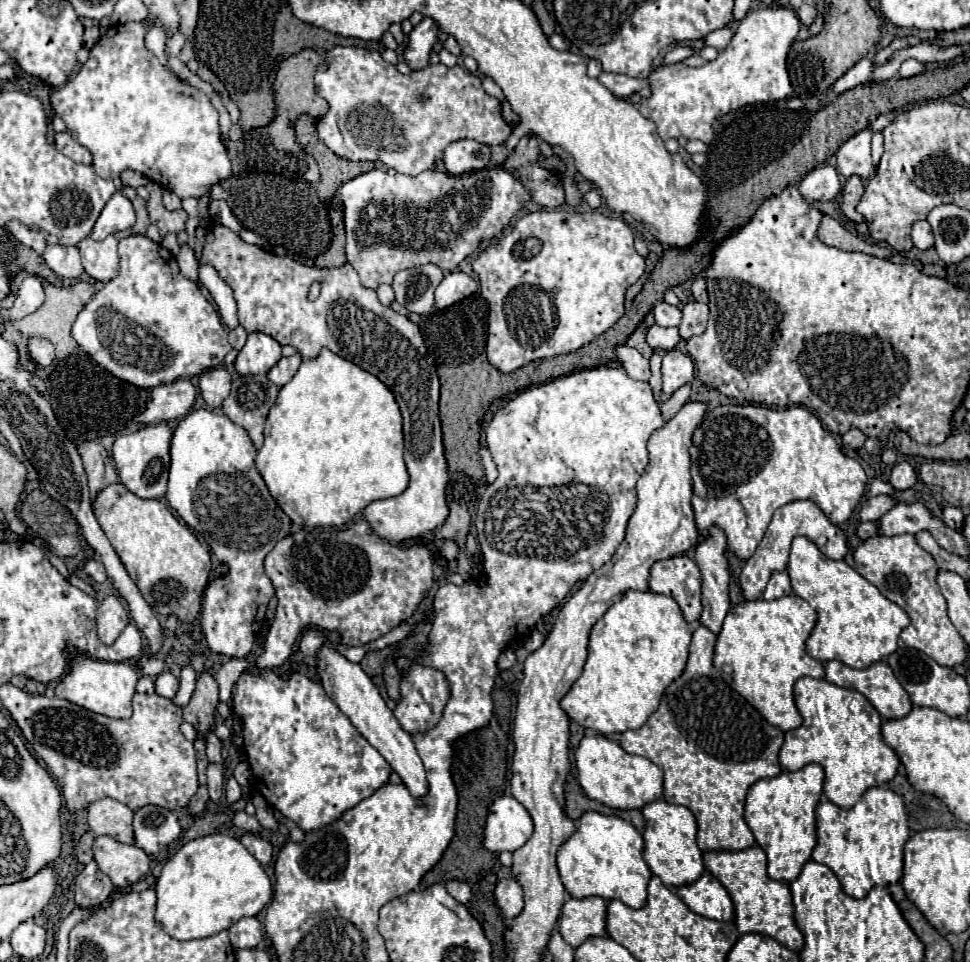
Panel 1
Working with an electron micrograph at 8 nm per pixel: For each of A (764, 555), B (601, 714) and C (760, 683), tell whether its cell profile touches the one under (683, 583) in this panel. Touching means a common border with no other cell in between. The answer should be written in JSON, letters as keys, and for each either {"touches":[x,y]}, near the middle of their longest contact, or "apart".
{"A":"apart","B":{"touches":[676,603]},"C":"apart"}

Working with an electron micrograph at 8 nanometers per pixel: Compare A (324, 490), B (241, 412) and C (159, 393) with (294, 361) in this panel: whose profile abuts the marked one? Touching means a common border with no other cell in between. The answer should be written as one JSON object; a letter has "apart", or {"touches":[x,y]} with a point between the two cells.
{"A":{"touches":[293,375]},"B":{"touches":[272,381]},"C":"apart"}

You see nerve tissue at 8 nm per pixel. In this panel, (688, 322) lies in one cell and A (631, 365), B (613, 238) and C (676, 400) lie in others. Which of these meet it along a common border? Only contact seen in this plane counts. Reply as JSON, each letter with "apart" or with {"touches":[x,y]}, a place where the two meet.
{"A":"apart","B":"apart","C":"apart"}

